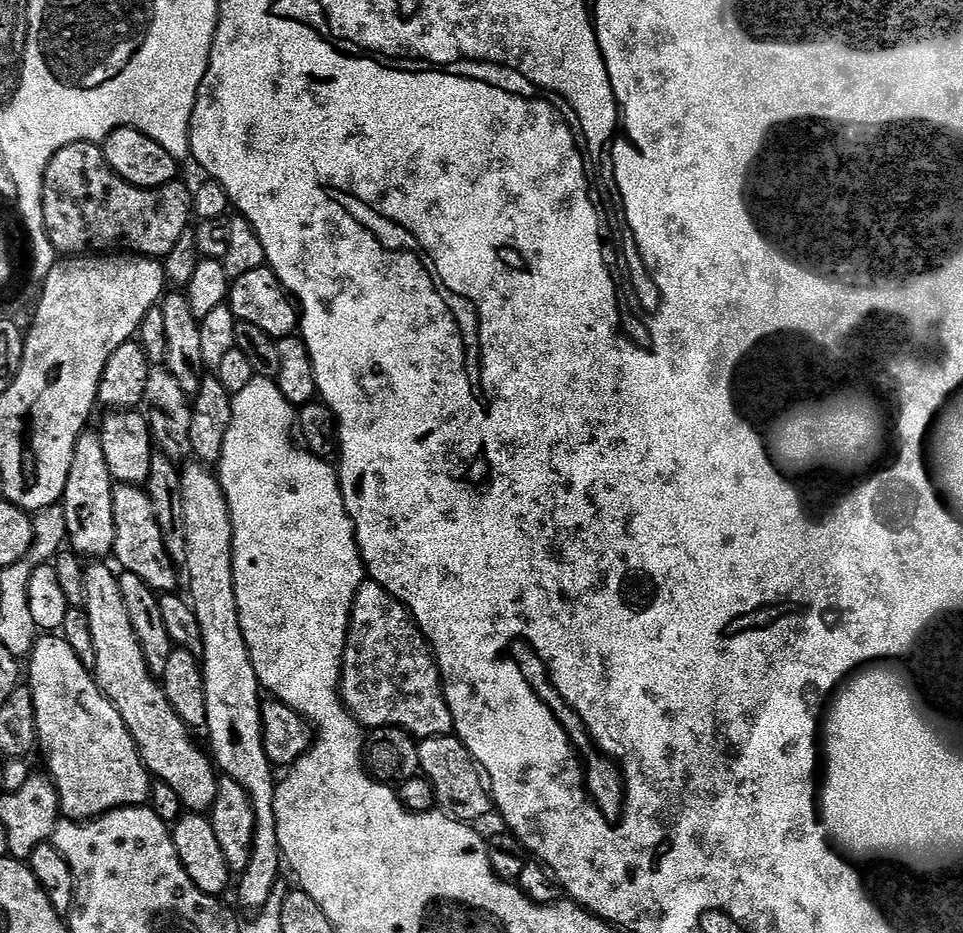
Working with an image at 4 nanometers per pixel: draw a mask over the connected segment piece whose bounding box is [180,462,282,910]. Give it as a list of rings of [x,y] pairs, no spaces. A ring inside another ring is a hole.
[[[199,462],[191,463],[185,463],[180,473],[182,518],[186,522],[186,558],[182,568],[186,573],[186,588],[188,584],[186,596],[198,618],[198,627],[202,629],[207,747],[217,769],[238,782],[254,806],[256,829],[250,866],[239,873],[238,884],[240,880],[241,902],[252,910],[259,910],[266,906],[282,876],[282,857],[274,818],[274,794],[278,780],[272,777],[274,766],[266,758],[264,749],[264,727],[260,713],[262,680],[254,674],[234,594],[232,512],[228,509],[226,494],[217,473]]]

